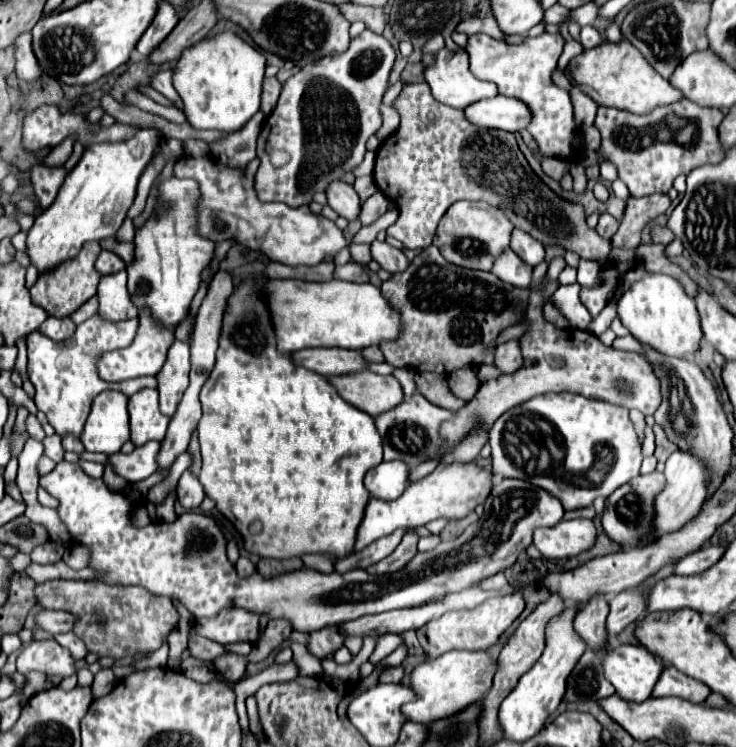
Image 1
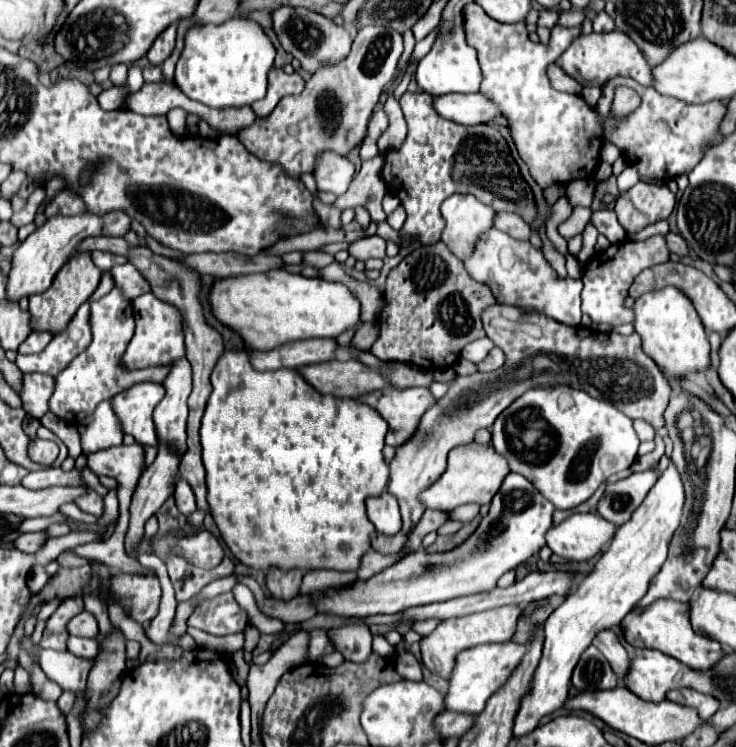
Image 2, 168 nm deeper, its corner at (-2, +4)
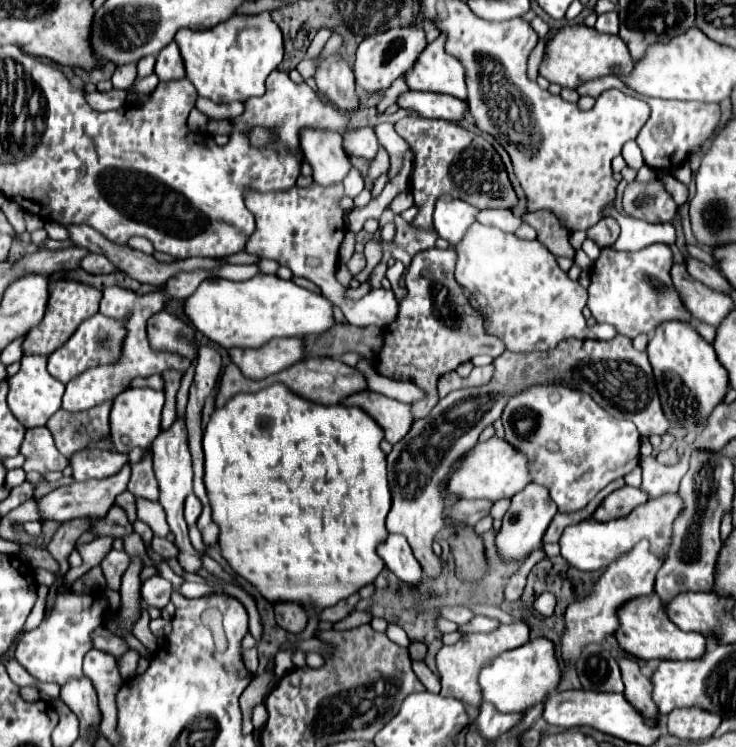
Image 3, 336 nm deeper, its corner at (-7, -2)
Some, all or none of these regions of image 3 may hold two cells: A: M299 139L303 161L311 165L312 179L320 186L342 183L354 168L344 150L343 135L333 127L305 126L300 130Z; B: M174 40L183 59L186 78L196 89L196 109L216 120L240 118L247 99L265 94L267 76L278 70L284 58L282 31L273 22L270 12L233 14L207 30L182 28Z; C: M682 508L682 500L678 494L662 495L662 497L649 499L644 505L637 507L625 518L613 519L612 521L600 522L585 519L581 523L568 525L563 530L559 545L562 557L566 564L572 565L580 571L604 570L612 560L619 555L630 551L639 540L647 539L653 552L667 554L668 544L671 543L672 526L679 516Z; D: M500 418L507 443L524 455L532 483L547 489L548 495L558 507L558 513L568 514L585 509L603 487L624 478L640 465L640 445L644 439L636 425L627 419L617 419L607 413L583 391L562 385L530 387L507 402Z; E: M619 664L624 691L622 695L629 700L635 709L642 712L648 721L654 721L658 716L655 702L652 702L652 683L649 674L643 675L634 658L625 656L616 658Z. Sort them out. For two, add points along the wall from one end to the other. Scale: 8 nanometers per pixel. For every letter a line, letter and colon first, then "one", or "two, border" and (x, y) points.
A: one
B: two, border (198, 97), (202, 96), (218, 103), (234, 101), (244, 103)
C: one
D: one
E: one

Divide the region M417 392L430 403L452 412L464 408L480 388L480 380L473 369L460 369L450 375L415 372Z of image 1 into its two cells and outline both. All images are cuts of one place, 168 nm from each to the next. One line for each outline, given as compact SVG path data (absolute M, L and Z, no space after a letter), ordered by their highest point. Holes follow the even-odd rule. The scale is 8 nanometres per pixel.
M470 368L460 369L460 371L450 373L450 375L447 375L447 380L452 393L455 393L457 397L466 401L472 399L481 384L475 370Z
M415 372L415 383L417 392L438 407L455 412L464 408L468 403L465 399L460 399L455 393L452 393L447 376L443 373Z

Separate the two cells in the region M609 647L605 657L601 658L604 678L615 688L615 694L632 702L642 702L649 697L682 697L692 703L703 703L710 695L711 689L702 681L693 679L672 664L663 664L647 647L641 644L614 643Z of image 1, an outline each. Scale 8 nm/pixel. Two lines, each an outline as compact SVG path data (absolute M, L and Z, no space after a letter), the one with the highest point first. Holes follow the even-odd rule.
M614 643L609 647L605 657L601 658L604 678L615 688L615 694L632 702L642 702L652 696L654 686L662 674L663 662L656 658L647 647L641 644Z
M663 664L662 674L654 686L653 697L682 697L692 703L703 703L711 689L702 681L693 679L672 664Z

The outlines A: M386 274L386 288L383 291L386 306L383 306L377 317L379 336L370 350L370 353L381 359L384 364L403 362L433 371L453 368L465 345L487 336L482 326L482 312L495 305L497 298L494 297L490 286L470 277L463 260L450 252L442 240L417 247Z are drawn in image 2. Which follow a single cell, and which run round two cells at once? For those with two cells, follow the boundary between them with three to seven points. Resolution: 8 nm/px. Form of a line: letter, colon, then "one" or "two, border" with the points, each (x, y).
A: one

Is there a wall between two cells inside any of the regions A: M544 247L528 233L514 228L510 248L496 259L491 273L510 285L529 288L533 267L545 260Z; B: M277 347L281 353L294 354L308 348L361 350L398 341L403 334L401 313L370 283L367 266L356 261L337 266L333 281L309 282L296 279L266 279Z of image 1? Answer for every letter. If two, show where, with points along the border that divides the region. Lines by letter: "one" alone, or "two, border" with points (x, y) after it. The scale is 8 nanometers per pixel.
A: two, border (510, 248), (521, 258), (532, 268)
B: two, border (333, 278), (353, 282), (369, 282)

